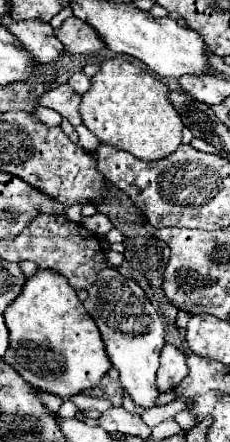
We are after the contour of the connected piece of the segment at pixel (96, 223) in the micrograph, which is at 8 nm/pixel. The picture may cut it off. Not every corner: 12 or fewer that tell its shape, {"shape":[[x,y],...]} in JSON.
{"shape":[[103,213],[83,217],[81,225],[97,237],[111,230],[111,221]]}

